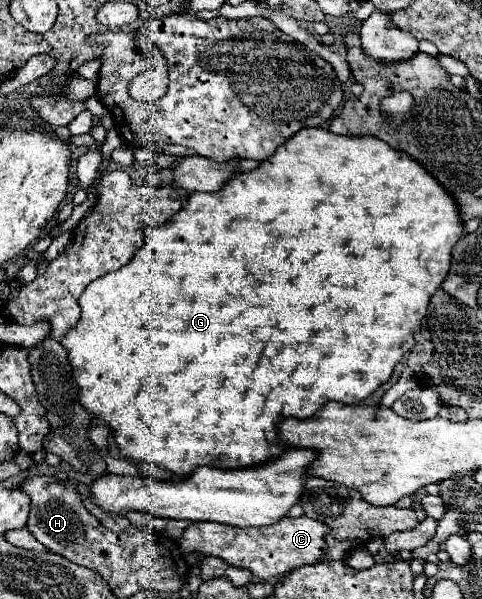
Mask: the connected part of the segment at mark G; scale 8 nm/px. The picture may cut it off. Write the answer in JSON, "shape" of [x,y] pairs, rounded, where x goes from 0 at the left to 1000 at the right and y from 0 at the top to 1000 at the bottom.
{"shape":[[[635,212],[627,219],[618,219],[610,229],[602,229],[589,242],[581,242],[573,249],[573,255],[544,269],[535,282],[519,285],[519,289],[494,289],[485,295],[477,295],[465,312],[456,319],[444,322],[398,322],[386,336],[386,342],[340,376],[332,379],[307,379],[299,386],[299,406],[295,412],[282,419],[282,426],[270,432],[266,442],[257,442],[253,449],[216,459],[212,466],[199,466],[195,472],[187,472],[178,479],[178,486],[166,492],[162,506],[170,513],[170,529],[162,546],[145,549],[124,573],[137,576],[141,589],[145,589],[145,603],[154,613],[154,636],[166,646],[166,673],[191,686],[203,699],[220,703],[232,716],[237,716],[237,730],[241,740],[253,753],[253,760],[261,766],[295,766],[307,773],[320,773],[336,783],[349,783],[365,793],[394,793],[411,776],[432,776],[432,780],[452,780],[452,783],[494,783],[494,780],[510,780],[510,776],[535,776],[548,773],[564,763],[577,763],[581,756],[589,756],[589,743],[577,733],[577,720],[573,710],[589,699],[589,696],[618,696],[618,699],[639,699],[647,696],[660,683],[668,683],[680,669],[701,669],[701,673],[743,673],[751,666],[759,666],[784,643],[793,643],[797,636],[809,633],[817,609],[834,599],[838,589],[846,589],[859,579],[859,556],[871,549],[871,539],[884,526],[892,496],[905,489],[905,482],[917,476],[917,469],[929,462],[934,452],[934,436],[938,436],[938,416],[950,406],[950,399],[963,396],[963,369],[954,362],[950,352],[950,339],[946,332],[925,319],[925,312],[917,312],[917,306],[909,306],[900,299],[900,292],[892,292],[892,285],[884,279],[876,279],[863,265],[855,265],[851,259],[834,255],[834,252],[817,252],[805,239],[793,239],[793,232],[776,232],[776,229],[730,229],[730,225],[697,225],[680,215],[664,215],[664,212]]]}

